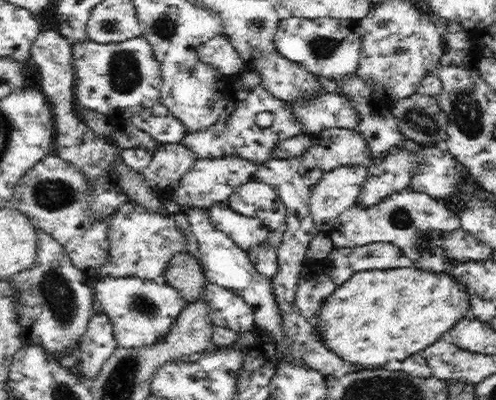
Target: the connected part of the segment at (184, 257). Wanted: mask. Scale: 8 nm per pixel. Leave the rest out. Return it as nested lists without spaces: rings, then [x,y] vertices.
[[[186,250],[174,253],[163,277],[168,285],[178,290],[188,305],[203,301],[208,279],[196,254]]]

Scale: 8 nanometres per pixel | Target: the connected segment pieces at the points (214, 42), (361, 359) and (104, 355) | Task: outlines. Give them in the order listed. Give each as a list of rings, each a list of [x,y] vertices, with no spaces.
[[[222,35],[198,45],[196,58],[228,79],[245,68],[239,52]]]
[[[414,268],[396,270],[366,270],[358,272],[338,286],[321,303],[317,316],[312,320],[316,337],[322,344],[340,356],[344,362],[358,368],[382,368],[386,362],[404,360],[414,352],[420,352],[434,344],[444,332],[448,332],[458,319],[469,314],[468,294],[448,274],[430,274]]]
[[[106,313],[93,314],[88,319],[86,332],[79,338],[82,373],[95,376],[103,362],[117,349],[113,324]]]

